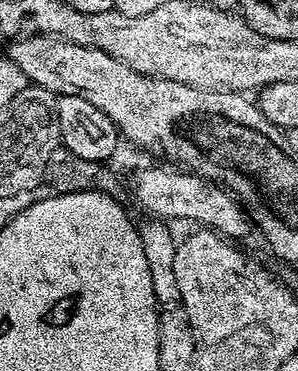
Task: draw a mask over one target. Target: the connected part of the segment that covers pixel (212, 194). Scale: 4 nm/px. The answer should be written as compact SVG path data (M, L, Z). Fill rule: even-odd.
M165 165L169 167L145 167L142 169L141 172L137 175L137 180L133 183L133 191L135 194L137 194L137 199L139 202L142 203L143 206L146 207L149 211L158 211L160 215L158 215L162 220L170 221L169 219L190 219L191 222L197 223L193 225L200 225L202 228L205 229L212 229L222 235L225 236L226 239L230 241L242 241L241 239L245 239L248 237L249 234L252 233L252 231L255 231L255 227L253 224L253 227L251 224L249 224L249 219L247 216L245 216L244 211L241 209L240 205L236 203L235 200L232 199L230 192L226 190L224 186L218 185L214 180L206 179L203 175L198 175L196 173L190 173L188 170L185 169L178 169L176 166L173 165Z

